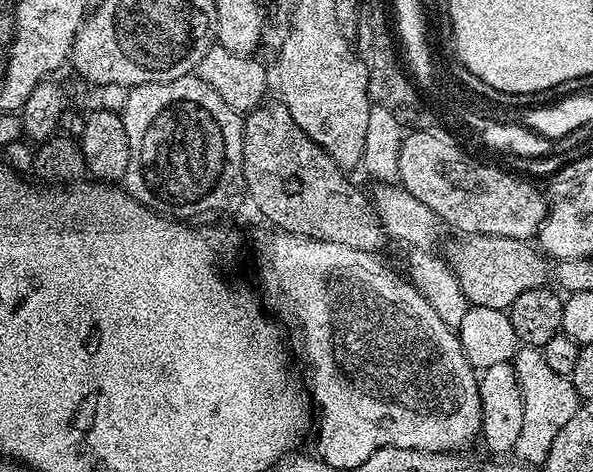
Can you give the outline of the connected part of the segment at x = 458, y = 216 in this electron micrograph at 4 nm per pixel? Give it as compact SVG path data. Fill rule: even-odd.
M438 129L411 131L403 136L398 182L413 197L417 197L418 201L427 205L448 228L456 227L463 235L496 235L524 241L538 236L539 226L547 216L549 199L544 192L542 195L531 184L534 182L530 178L522 178L518 179L517 176L510 175L509 172L502 171L499 167L490 167L489 164L474 159L465 148L455 144L453 136L446 135Z

